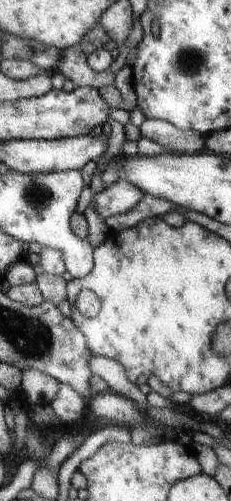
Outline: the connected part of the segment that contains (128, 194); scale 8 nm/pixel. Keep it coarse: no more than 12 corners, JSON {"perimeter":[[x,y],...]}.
{"perimeter":[[117,179],[89,204],[102,219],[131,210],[143,195]]}

